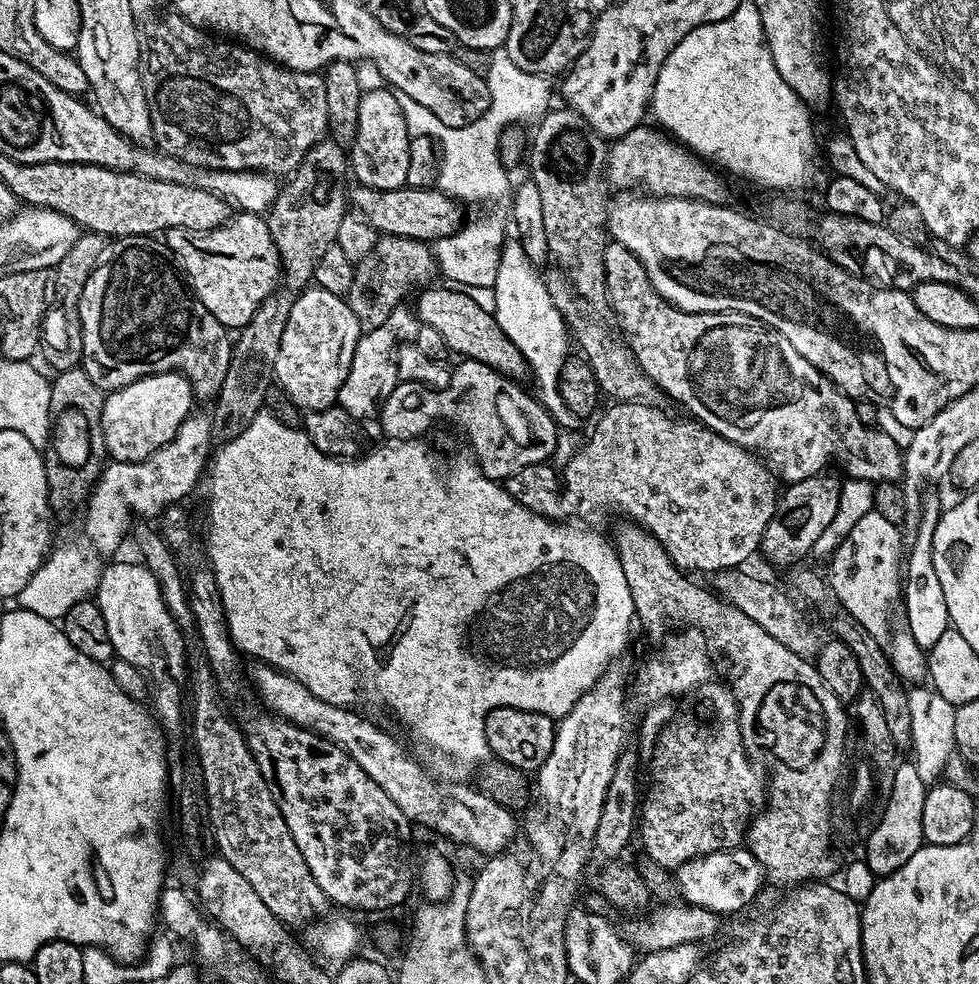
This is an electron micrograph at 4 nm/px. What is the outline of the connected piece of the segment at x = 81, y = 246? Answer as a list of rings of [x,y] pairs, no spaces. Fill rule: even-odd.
[[[84,232],[76,239],[74,246],[70,246],[66,258],[62,258],[62,262],[58,262],[58,266],[54,269],[54,295],[44,315],[42,329],[43,347],[53,348],[56,351],[48,356],[48,364],[52,367],[53,373],[65,372],[81,363],[84,355],[84,343],[82,342],[84,327],[80,321],[82,290],[90,274],[94,274],[98,266],[106,266],[106,262],[110,262],[114,257],[116,257],[116,246],[113,237],[103,236],[97,232]]]

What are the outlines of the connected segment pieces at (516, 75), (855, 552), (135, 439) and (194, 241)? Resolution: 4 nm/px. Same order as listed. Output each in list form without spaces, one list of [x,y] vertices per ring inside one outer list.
[[[510,62],[505,63],[504,73],[495,72],[491,73],[488,80],[488,111],[485,112],[484,119],[466,127],[447,127],[440,123],[432,110],[427,110],[426,106],[415,102],[409,95],[398,96],[411,137],[429,136],[438,145],[436,184],[441,192],[454,200],[467,202],[492,200],[495,196],[507,197],[510,192],[509,169],[502,159],[502,144],[498,138],[496,141],[496,135],[500,131],[503,133],[509,126],[516,126],[519,120],[535,121],[549,111],[553,103],[549,77],[524,72]]]
[[[851,478],[845,479],[840,486],[840,497],[838,498],[838,514],[834,514],[834,519],[830,521],[830,526],[826,526],[826,530],[822,530],[822,535],[819,536],[818,542],[814,542],[814,546],[812,547],[811,555],[815,556],[828,556],[832,551],[835,550],[831,560],[830,566],[828,568],[828,572],[826,571],[826,579],[829,583],[829,587],[832,589],[832,592],[836,596],[836,600],[843,606],[843,608],[851,614],[851,617],[854,618],[856,622],[861,623],[866,630],[870,631],[870,634],[874,636],[874,638],[878,639],[883,644],[887,643],[886,651],[888,654],[888,659],[892,664],[892,669],[896,672],[897,676],[900,677],[901,681],[904,681],[908,684],[918,684],[921,683],[926,677],[928,673],[928,664],[927,664],[927,653],[925,649],[922,649],[919,644],[917,644],[916,640],[914,640],[913,636],[907,630],[901,630],[901,632],[896,633],[890,640],[890,628],[892,626],[892,612],[894,610],[894,606],[899,603],[901,599],[901,585],[902,585],[902,553],[904,550],[904,544],[902,548],[902,538],[900,536],[901,529],[894,523],[887,521],[886,518],[882,517],[882,514],[878,514],[877,511],[872,510],[872,503],[874,502],[874,484],[871,480],[853,480]]]
[[[159,372],[107,393],[100,425],[109,457],[113,461],[122,462],[138,462],[150,458],[154,450],[166,446],[166,442],[178,434],[178,426],[182,426],[193,408],[192,384],[181,372]]]
[[[240,212],[227,224],[205,232],[169,228],[166,243],[202,306],[226,329],[244,328],[254,310],[280,286],[282,269],[278,246],[274,246],[274,238],[270,238],[268,221],[263,215]]]

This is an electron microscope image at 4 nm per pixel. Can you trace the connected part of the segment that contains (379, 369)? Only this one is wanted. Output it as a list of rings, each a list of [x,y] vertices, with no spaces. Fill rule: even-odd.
[[[406,304],[395,307],[377,329],[364,332],[355,347],[350,371],[339,388],[337,405],[356,420],[367,422],[379,415],[385,395],[393,392],[400,379],[397,374],[397,350],[401,343],[415,343],[421,323],[415,311]]]

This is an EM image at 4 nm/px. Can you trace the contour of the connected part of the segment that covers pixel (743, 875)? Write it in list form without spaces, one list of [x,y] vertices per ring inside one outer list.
[[[744,846],[724,848],[721,852],[694,858],[680,868],[675,869],[674,875],[679,888],[679,895],[687,903],[693,904],[694,906],[702,906],[717,914],[742,911],[759,894],[760,887],[765,887],[766,884],[766,877],[762,866],[758,862],[758,858],[754,858],[754,854],[749,852],[747,847]]]

